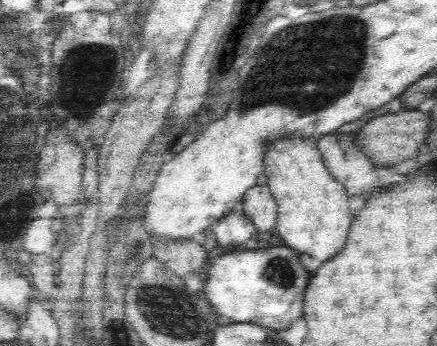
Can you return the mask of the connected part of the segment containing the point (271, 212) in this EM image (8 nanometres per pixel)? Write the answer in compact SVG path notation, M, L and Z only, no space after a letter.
M254 185L244 193L243 213L253 222L259 232L274 230L277 206L268 185Z

